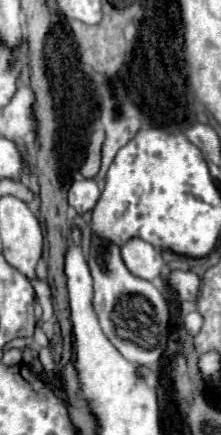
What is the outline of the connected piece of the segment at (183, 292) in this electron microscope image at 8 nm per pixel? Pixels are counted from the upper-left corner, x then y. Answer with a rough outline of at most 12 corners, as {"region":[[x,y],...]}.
{"region":[[172,271],[166,283],[184,301],[196,301],[200,277],[192,271]]}

